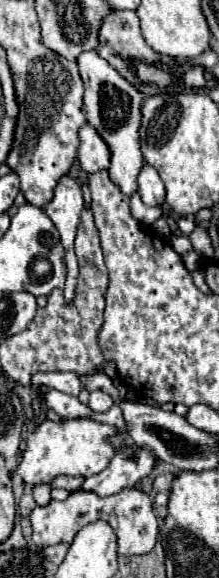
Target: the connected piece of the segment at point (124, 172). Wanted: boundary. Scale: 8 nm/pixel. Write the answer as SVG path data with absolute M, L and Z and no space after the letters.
M83 51L77 57L77 67L85 83L83 107L87 121L99 131L99 135L103 137L103 141L107 141L111 149L109 175L125 195L133 195L137 191L135 177L143 167L143 157L139 149L139 121L141 121L139 107L143 95L131 83L123 81L123 77L119 77L119 73L107 61L103 61L95 51Z

